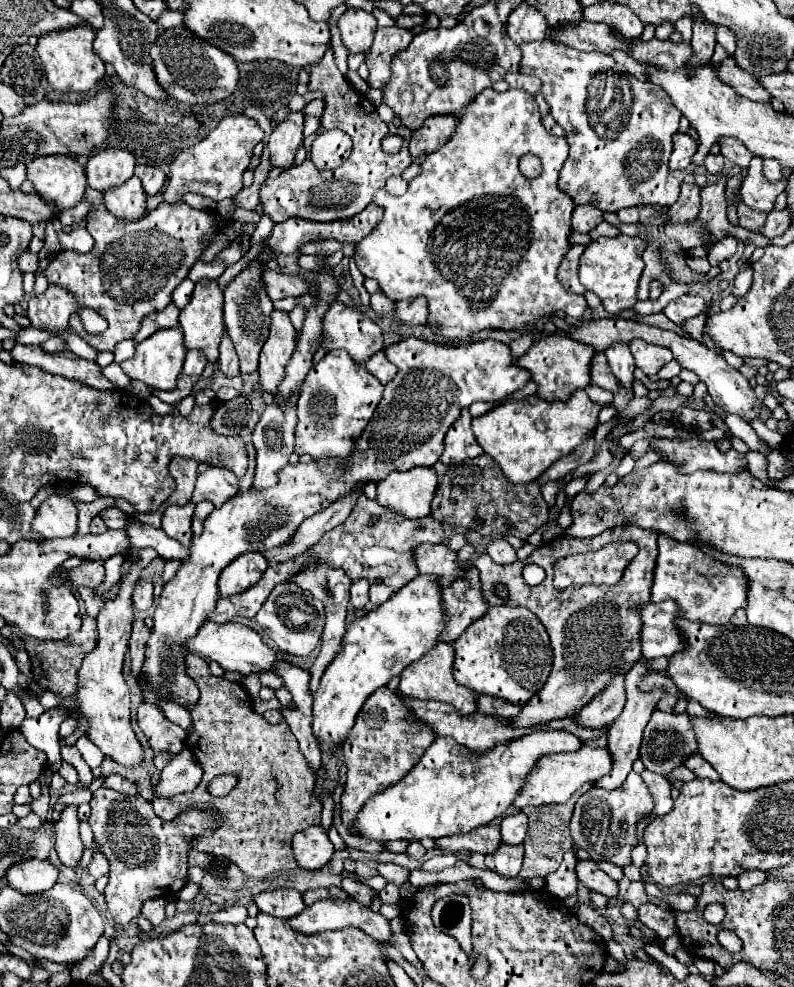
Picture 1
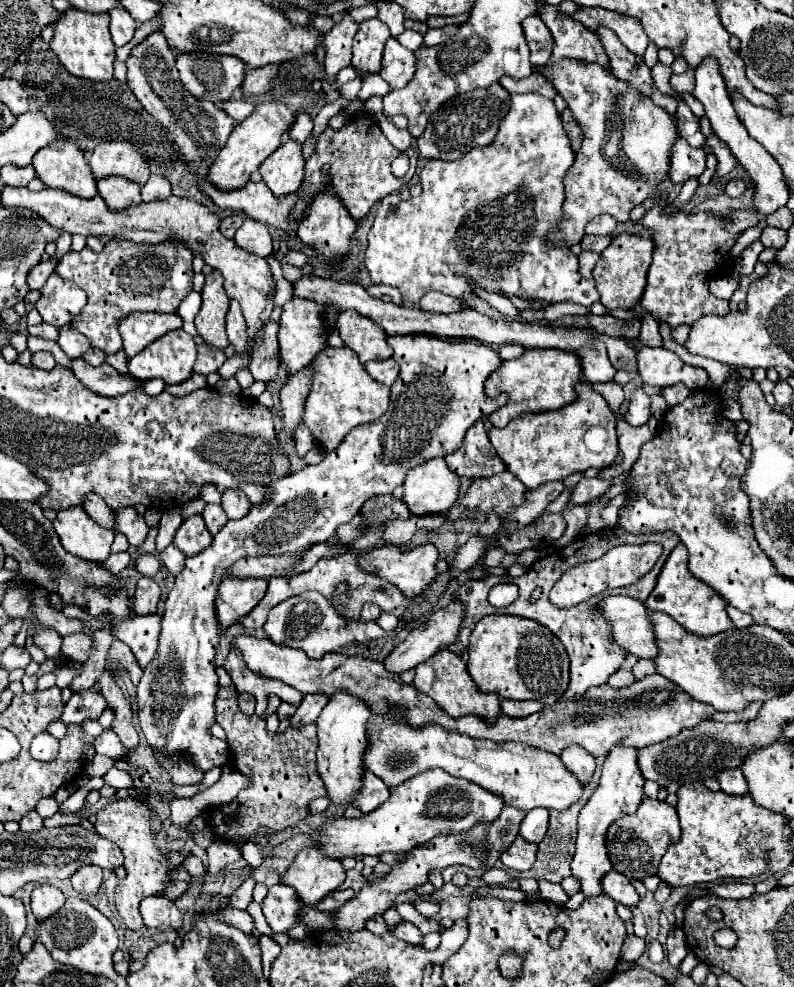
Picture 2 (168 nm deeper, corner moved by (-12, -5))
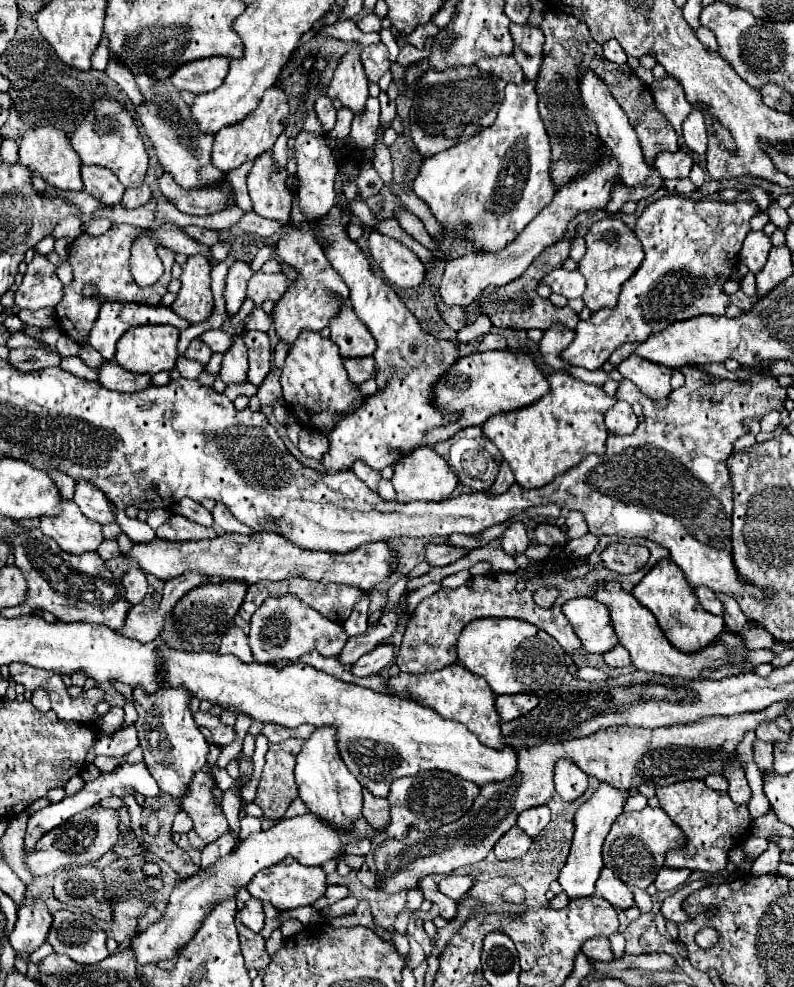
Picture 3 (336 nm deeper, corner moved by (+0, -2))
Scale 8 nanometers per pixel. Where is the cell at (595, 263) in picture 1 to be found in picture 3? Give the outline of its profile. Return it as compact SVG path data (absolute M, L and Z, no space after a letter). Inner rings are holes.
M604 218L590 226L590 230L586 234L586 248L588 250L586 250L584 258L578 262L578 270L586 278L586 292L584 292L582 300L586 302L586 306L592 312L602 310L602 308L612 308L618 302L622 284L638 270L640 262L644 260L642 244L636 238L636 234L622 220Z

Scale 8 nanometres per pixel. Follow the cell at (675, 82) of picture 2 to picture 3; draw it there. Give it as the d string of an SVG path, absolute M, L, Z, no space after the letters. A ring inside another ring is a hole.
M666 76L662 80L652 82L652 96L658 110L672 122L676 134L680 134L682 122L692 112L692 104L686 102L682 86L672 76Z

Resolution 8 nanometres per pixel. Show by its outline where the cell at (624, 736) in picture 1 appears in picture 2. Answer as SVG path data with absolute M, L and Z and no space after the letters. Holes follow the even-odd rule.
M616 745L604 761L598 789L588 799L578 817L578 839L576 839L576 853L572 859L572 875L580 881L582 893L586 897L602 893L600 881L606 873L612 871L612 863L606 849L606 833L616 819L620 819L626 813L634 813L640 807L644 799L642 789L644 789L644 779L640 777L640 769L636 765L636 749L624 749L622 745Z

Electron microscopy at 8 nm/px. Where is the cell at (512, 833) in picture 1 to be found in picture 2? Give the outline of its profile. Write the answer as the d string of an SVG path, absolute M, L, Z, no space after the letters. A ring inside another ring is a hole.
M544 807L528 811L520 825L520 837L524 837L526 841L532 841L532 843L540 843L548 829L548 817L550 817L550 813Z

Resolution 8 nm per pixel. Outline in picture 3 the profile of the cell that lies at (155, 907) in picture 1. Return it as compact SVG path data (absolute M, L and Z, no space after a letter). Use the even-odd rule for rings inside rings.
M236 910L235 925L242 940L242 956L246 960L246 968L266 968L270 962L270 956L264 950L264 938L252 930L248 930L239 918L239 910Z

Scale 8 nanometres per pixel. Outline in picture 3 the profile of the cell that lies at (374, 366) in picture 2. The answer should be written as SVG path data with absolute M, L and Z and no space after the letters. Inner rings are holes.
M368 356L368 358L348 358L348 360L344 360L344 368L348 372L348 378L354 384L362 384L362 382L370 380L370 376L374 374L376 362L374 362L372 356Z

